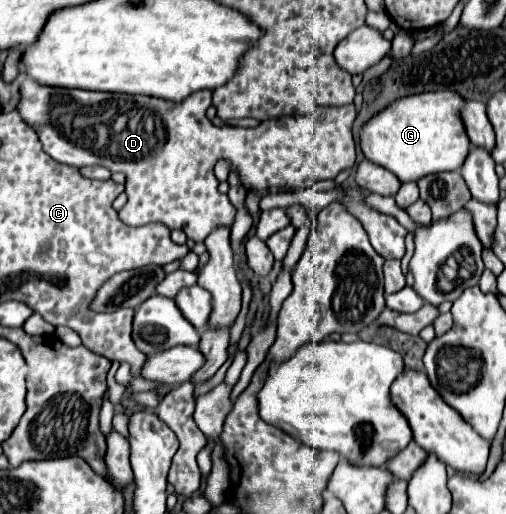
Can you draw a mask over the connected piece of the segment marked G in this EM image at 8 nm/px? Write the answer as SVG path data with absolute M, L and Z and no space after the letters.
M437 90L437 92L423 92L417 96L407 96L393 102L389 108L373 116L361 130L361 150L369 162L379 164L391 170L401 182L419 180L421 176L429 176L433 172L453 172L461 170L465 156L469 156L469 136L465 132L465 124L461 124L461 108L465 106L463 96L457 96L453 90Z

